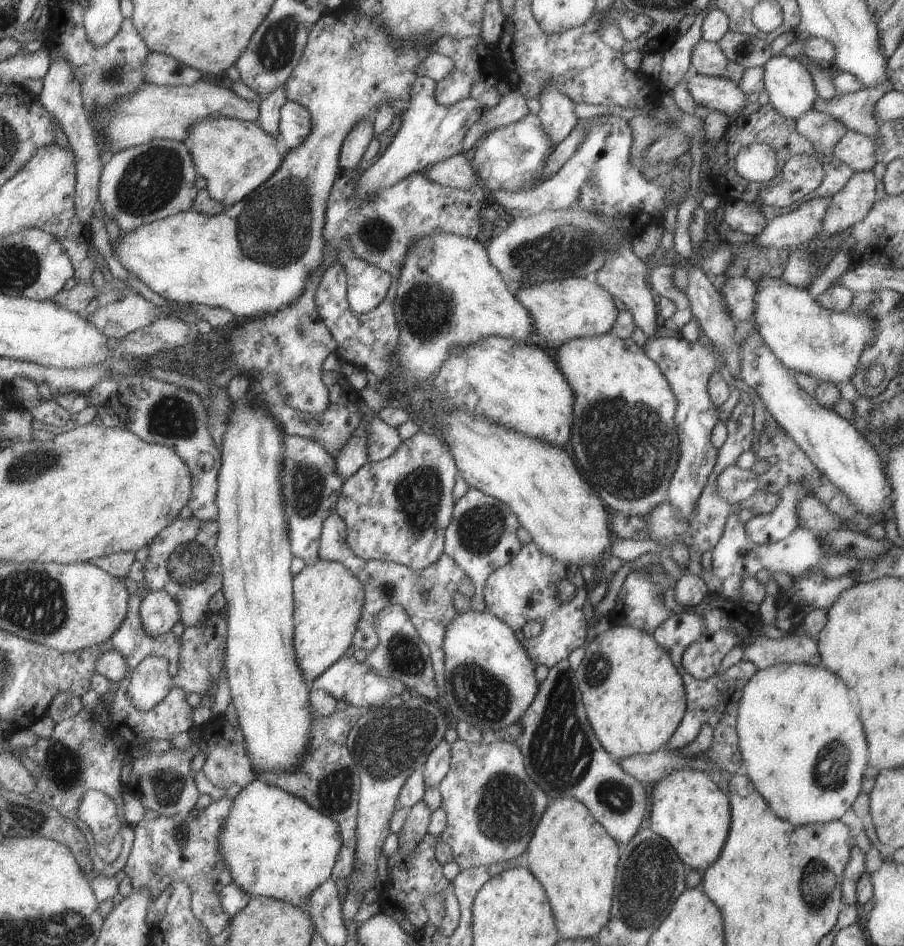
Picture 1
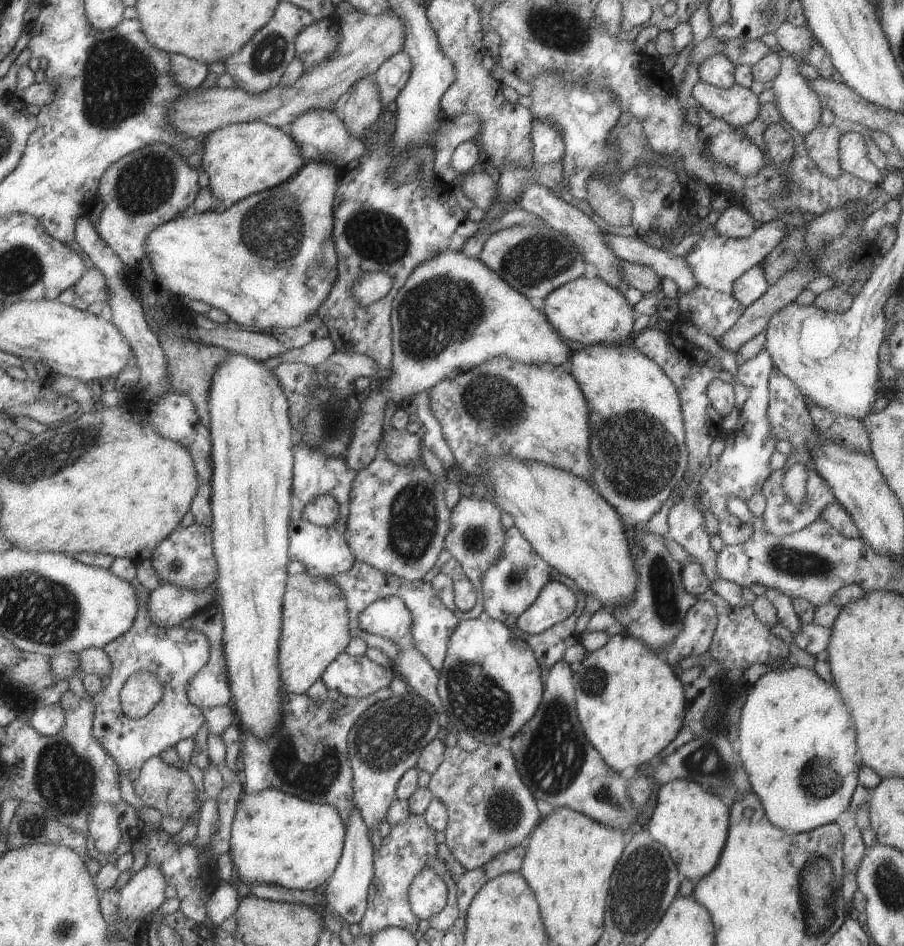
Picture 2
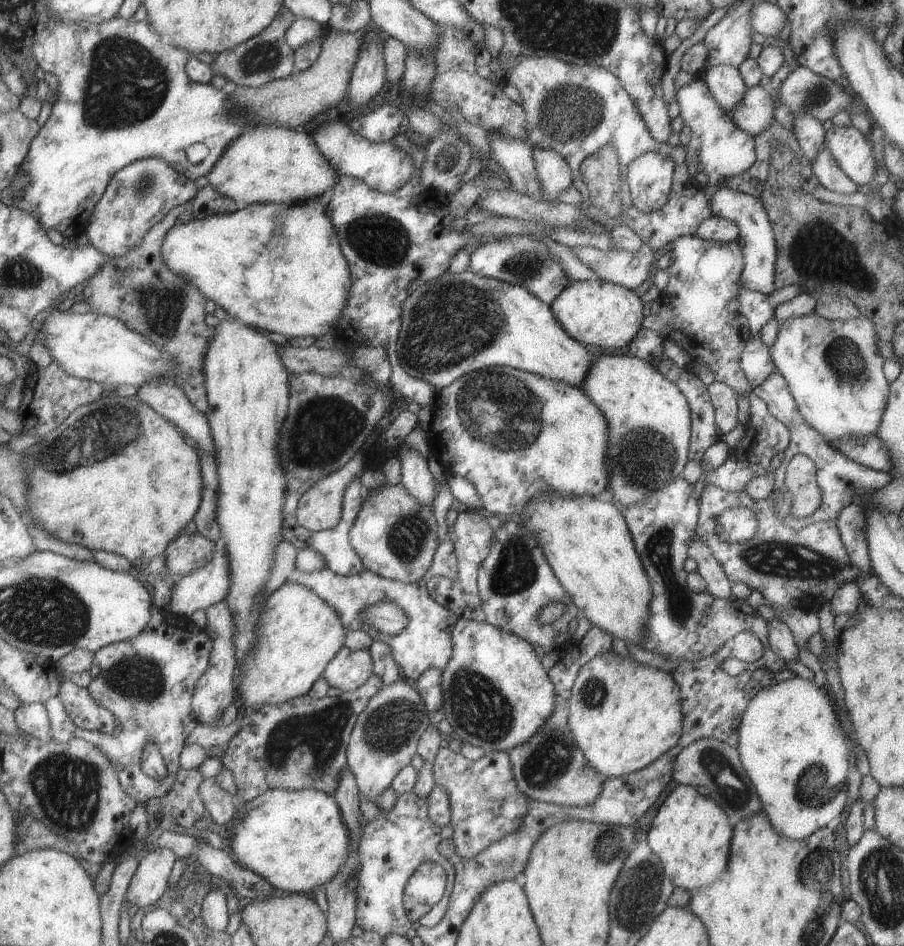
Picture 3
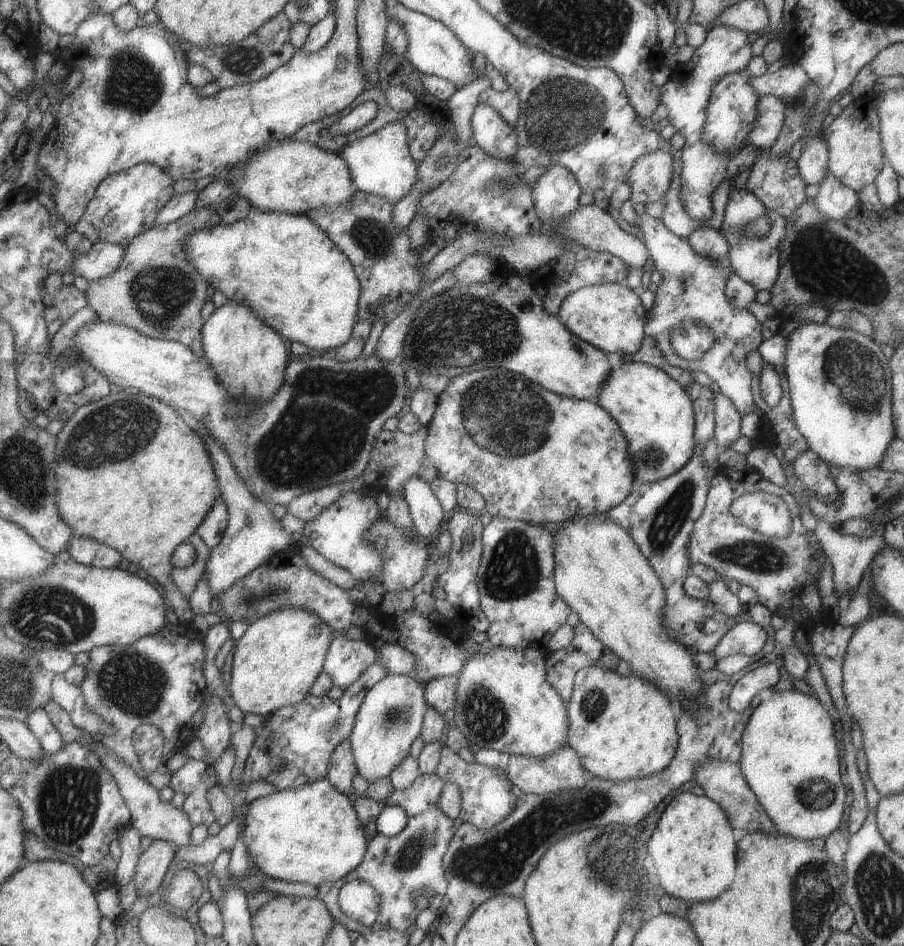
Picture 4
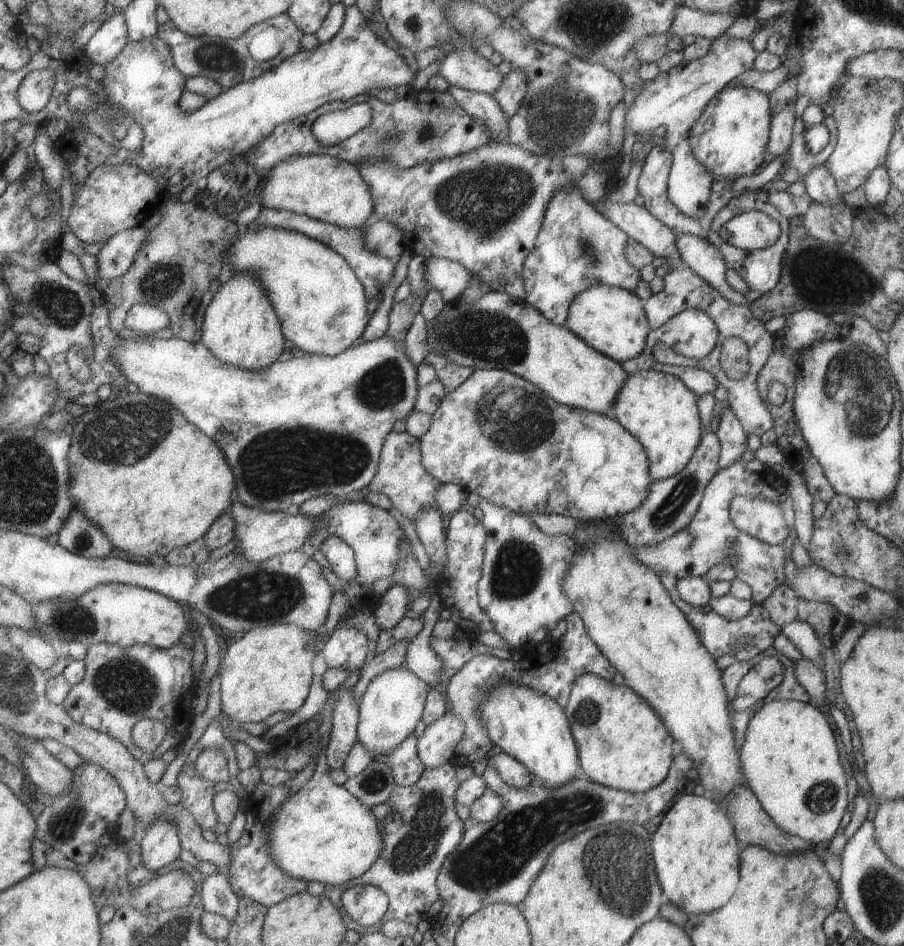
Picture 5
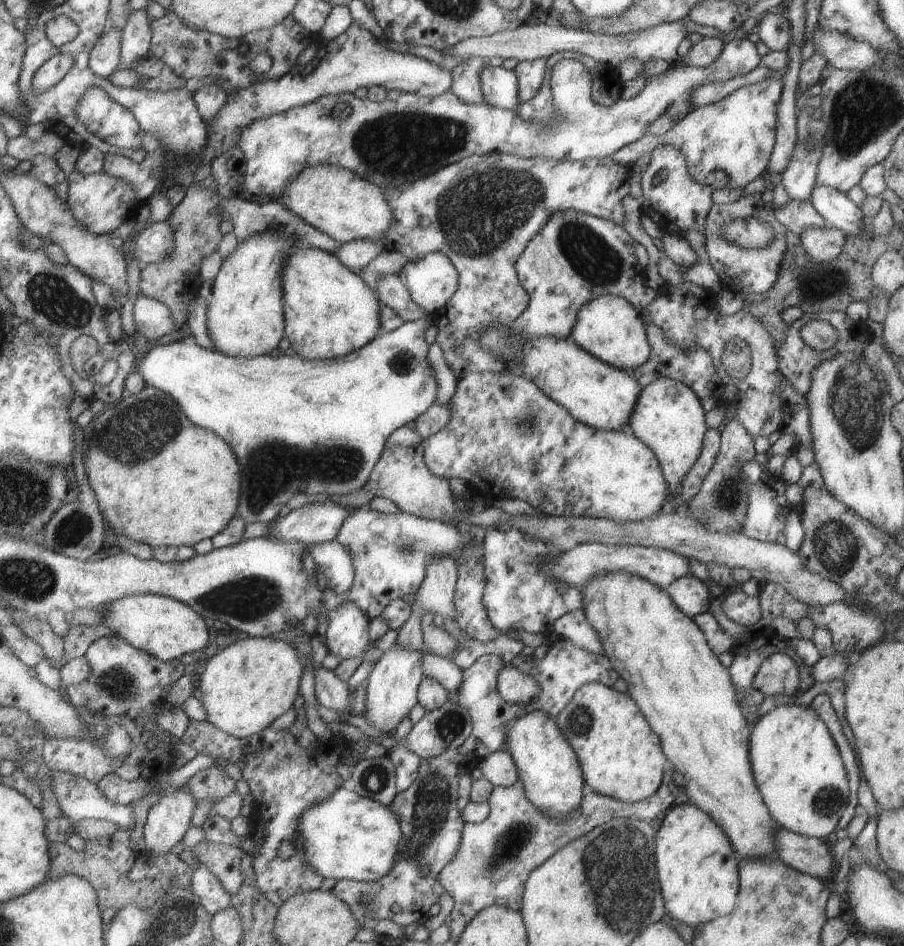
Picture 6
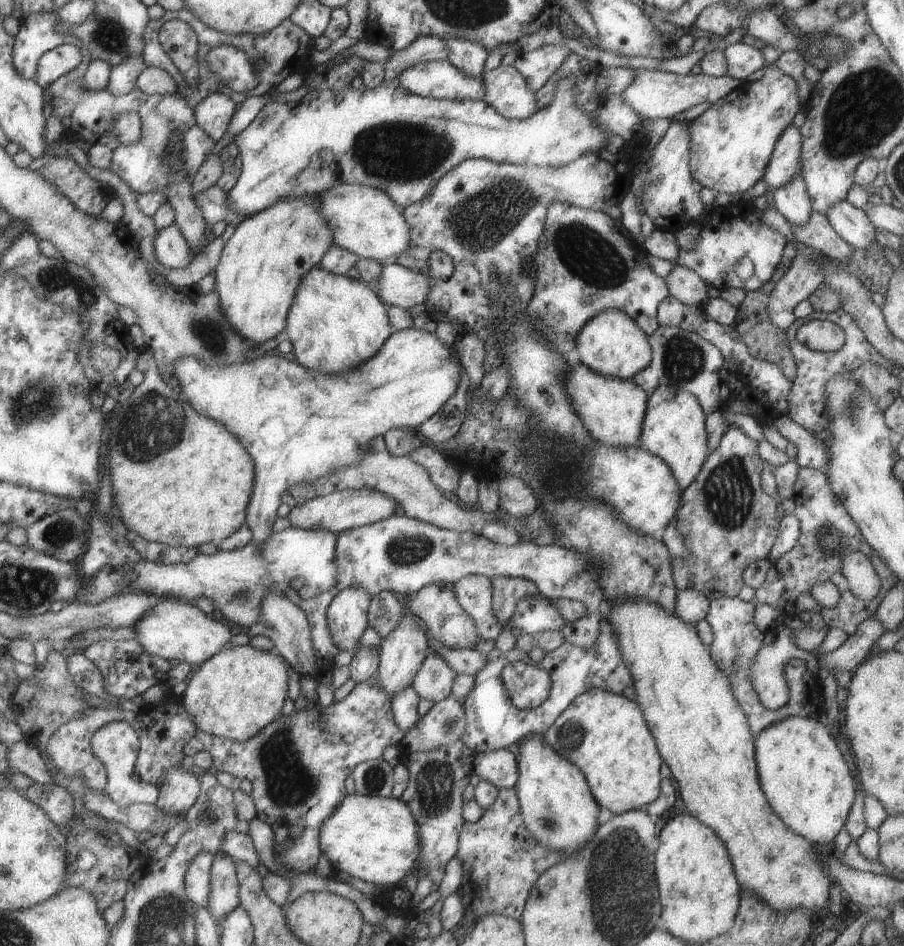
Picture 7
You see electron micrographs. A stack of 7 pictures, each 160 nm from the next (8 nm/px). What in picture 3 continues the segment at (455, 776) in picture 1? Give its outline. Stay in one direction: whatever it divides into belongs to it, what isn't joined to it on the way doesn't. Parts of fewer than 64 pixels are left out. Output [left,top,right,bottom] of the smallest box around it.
[432,748,529,859]

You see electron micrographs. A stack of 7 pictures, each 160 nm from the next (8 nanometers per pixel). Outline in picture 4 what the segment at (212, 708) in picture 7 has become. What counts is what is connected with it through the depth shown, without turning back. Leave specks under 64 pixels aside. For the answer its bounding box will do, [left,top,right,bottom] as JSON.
[226,607,333,715]

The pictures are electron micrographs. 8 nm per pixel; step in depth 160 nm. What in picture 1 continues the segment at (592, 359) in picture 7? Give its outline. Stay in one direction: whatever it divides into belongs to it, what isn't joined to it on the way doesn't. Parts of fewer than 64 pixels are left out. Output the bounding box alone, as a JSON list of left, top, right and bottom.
[514,277,618,346]

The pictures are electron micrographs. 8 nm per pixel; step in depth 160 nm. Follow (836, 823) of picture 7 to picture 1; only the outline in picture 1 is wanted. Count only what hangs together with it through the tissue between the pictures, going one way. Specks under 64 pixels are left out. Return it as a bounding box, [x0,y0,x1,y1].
[736,664,867,826]

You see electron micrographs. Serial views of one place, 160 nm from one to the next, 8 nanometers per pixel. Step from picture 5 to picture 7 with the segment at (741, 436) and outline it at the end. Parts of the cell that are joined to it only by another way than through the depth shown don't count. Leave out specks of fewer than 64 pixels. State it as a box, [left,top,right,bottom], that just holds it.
[670,426,781,601]

